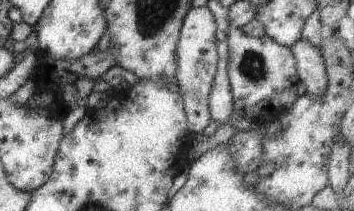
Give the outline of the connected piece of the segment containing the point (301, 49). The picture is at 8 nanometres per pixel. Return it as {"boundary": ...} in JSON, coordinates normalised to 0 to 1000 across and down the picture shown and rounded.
{"boundary":[[[845,190],[828,227],[842,280],[845,346],[870,441],[898,464],[912,460],[932,412],[932,355],[907,223]]]}

